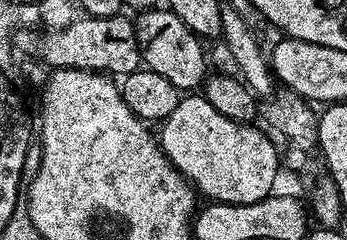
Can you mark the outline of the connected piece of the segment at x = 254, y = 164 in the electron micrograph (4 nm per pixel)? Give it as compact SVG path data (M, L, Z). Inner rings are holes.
M185 94L178 109L174 109L174 113L170 113L170 117L163 120L160 129L158 142L164 156L182 172L203 198L205 195L205 200L218 203L253 203L273 194L276 176L282 170L282 155L279 150L276 152L276 147L272 144L273 136L263 135L252 123L239 123L230 121L230 117L222 117L222 113L218 113L218 109L214 109L214 105L210 105L210 101L206 101L203 94Z

